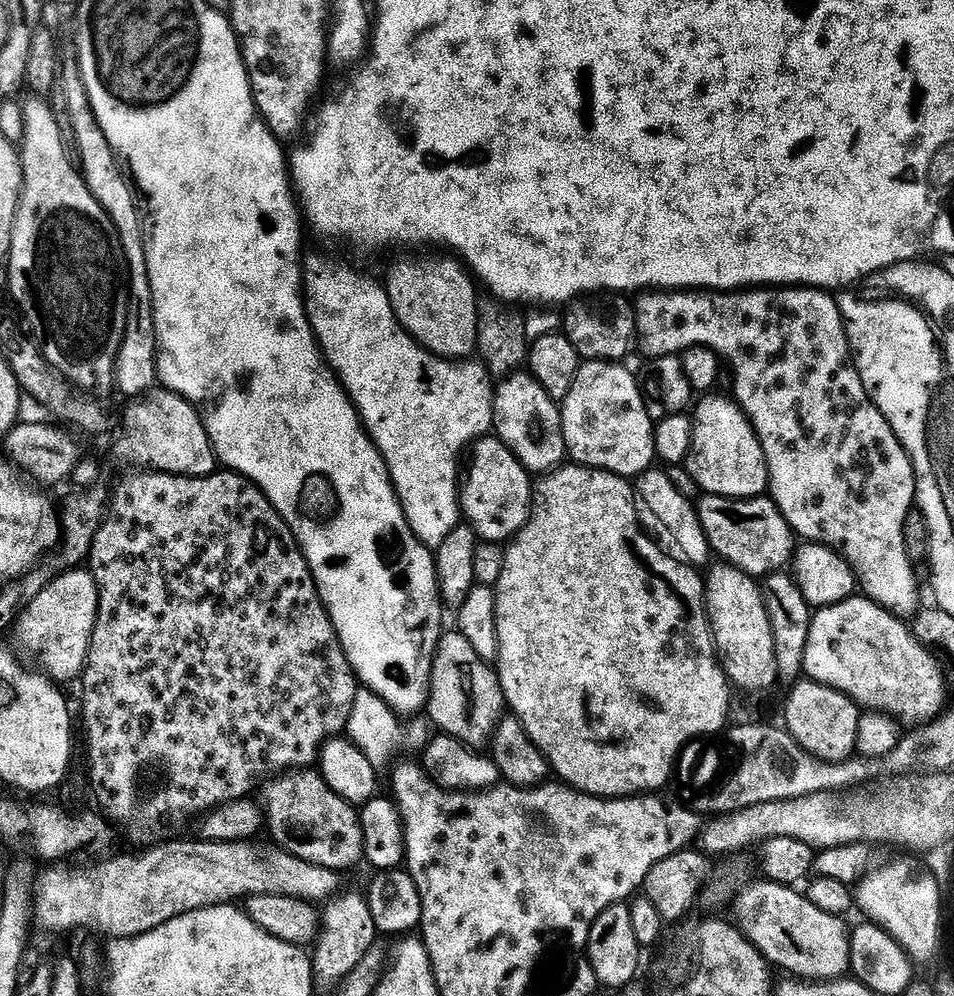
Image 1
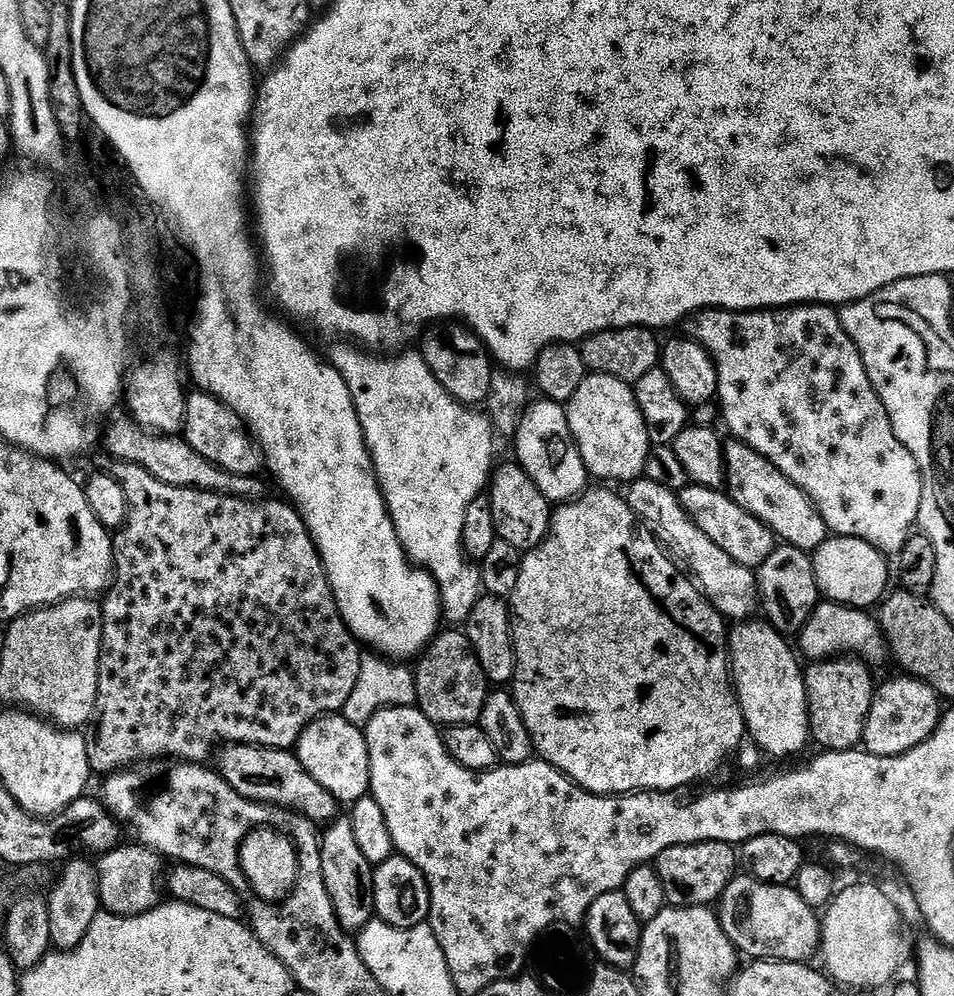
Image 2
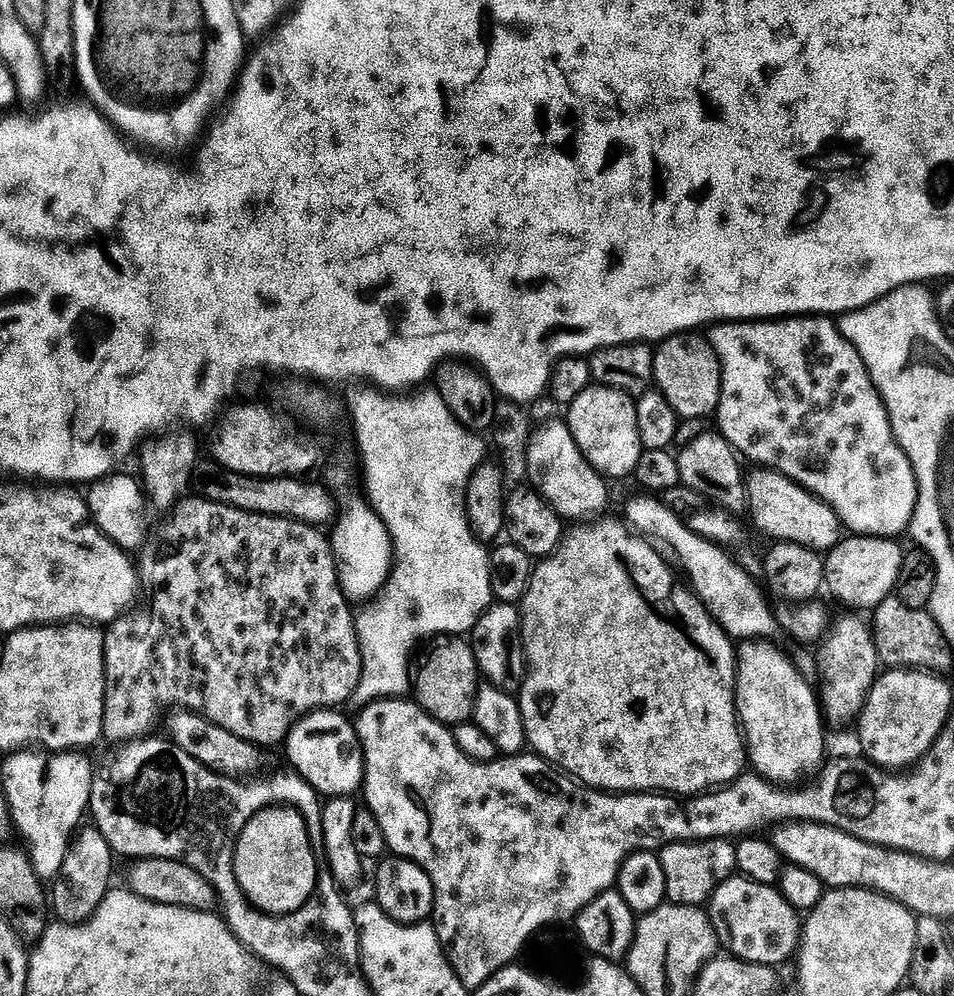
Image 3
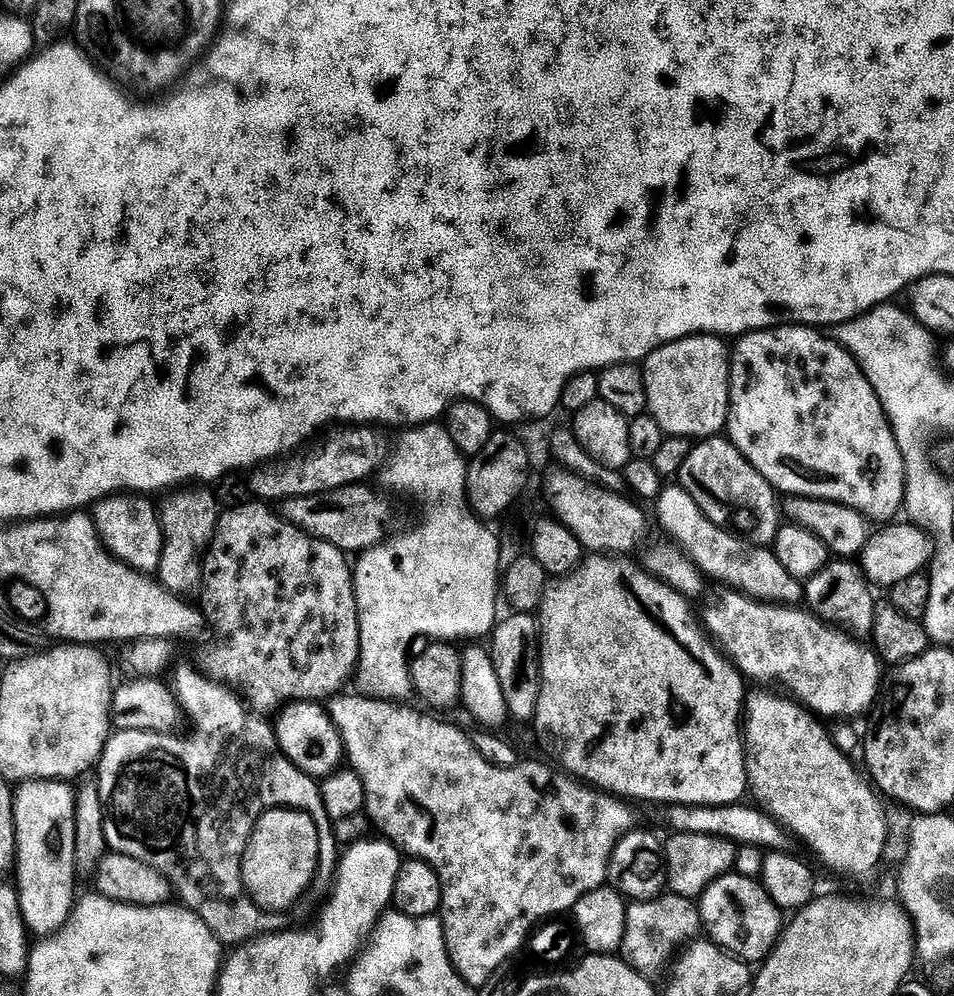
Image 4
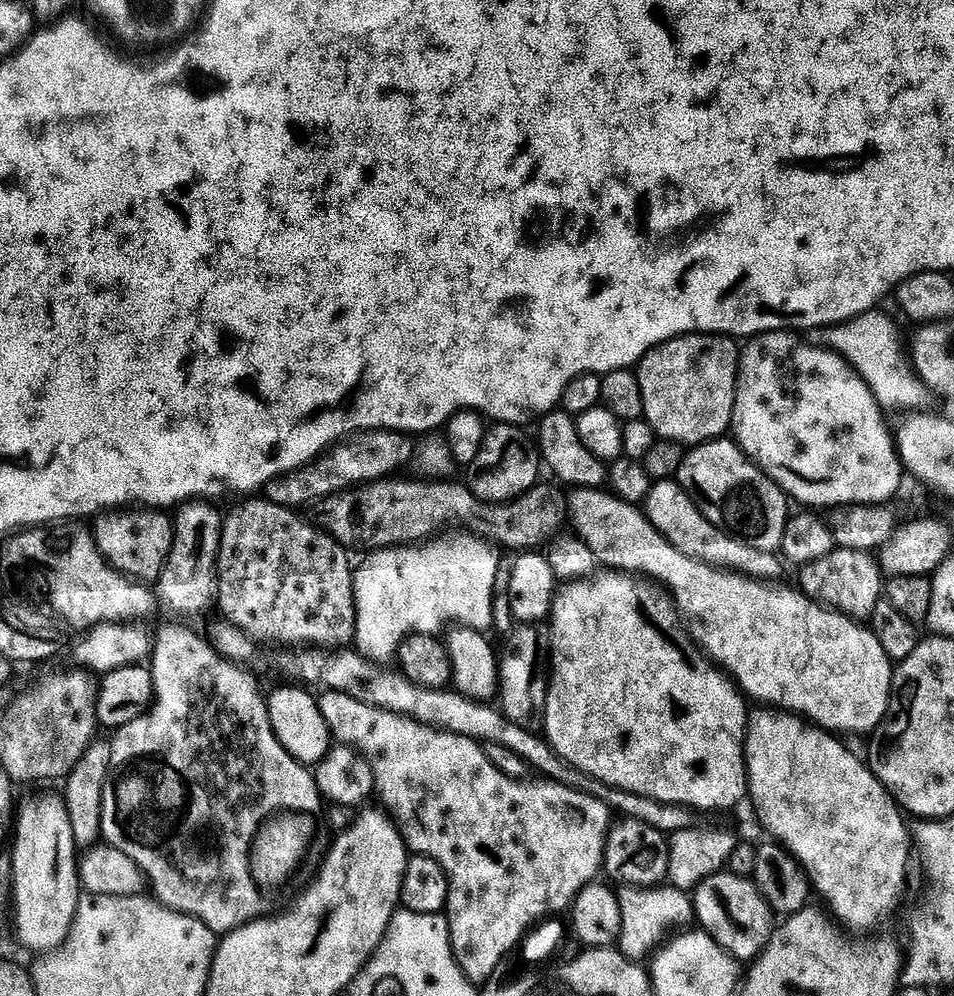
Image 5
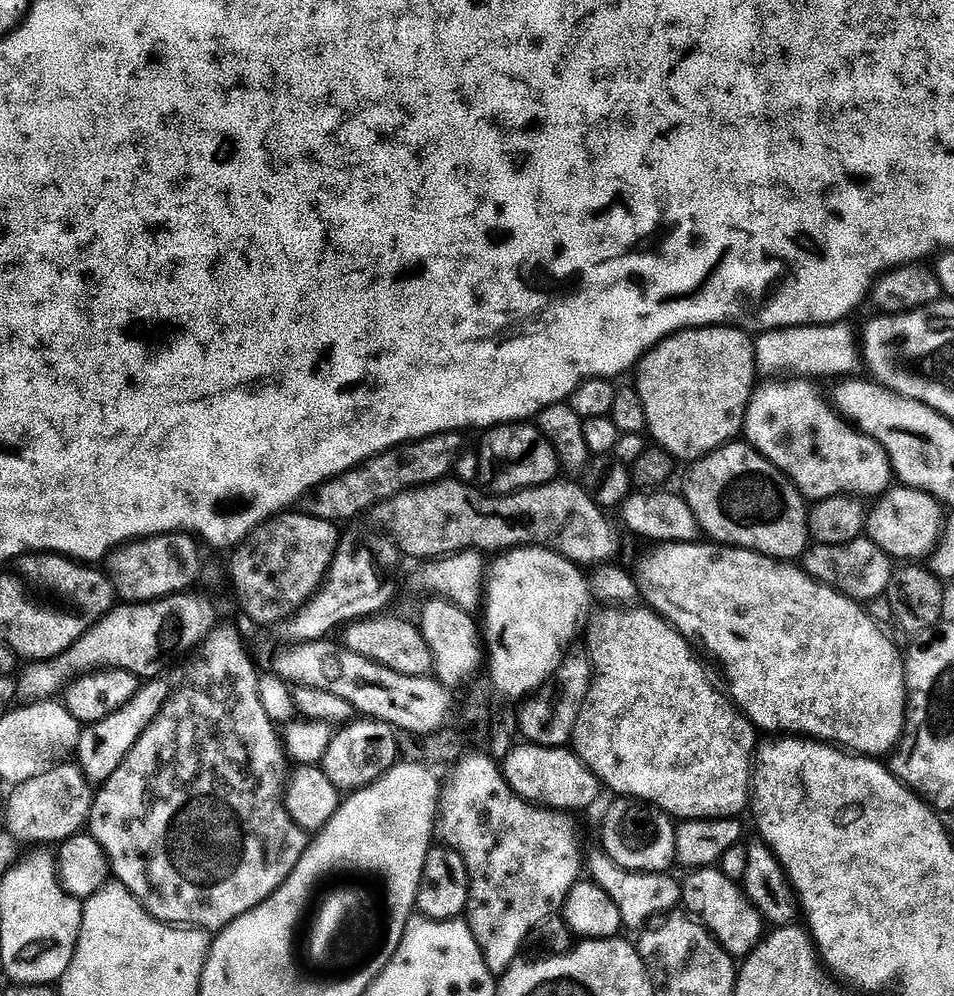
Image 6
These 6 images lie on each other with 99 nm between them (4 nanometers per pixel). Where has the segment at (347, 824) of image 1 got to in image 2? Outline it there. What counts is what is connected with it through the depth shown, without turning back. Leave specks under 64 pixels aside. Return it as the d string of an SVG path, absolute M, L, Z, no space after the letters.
M228 744L225 749L220 756L218 772L242 798L263 806L277 804L280 808L304 815L306 819L312 820L313 824L317 826L328 826L336 820L338 816L336 799L303 768L295 751L286 748L257 748L254 744Z

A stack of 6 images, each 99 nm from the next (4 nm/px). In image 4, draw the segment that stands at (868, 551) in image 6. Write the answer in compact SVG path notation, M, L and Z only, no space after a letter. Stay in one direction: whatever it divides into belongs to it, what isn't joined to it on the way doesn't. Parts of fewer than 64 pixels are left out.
M844 558L833 559L825 568L818 570L818 574L803 585L803 589L807 607L825 624L843 630L853 638L871 637L878 600L872 597L873 589L855 563Z

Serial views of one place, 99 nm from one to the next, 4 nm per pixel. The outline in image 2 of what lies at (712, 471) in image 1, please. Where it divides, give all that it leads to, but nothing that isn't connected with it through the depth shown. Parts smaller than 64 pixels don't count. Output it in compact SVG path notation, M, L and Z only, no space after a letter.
M735 438L723 445L724 484L728 497L742 510L754 514L783 543L792 544L806 553L813 553L830 533L823 518L816 512L816 507L800 488L782 474L766 457L759 456L750 446Z

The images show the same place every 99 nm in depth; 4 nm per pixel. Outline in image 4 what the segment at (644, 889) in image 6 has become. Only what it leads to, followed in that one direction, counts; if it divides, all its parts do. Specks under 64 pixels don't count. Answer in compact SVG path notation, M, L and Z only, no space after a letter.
M661 894L653 900L638 900L628 904L622 956L631 968L643 976L656 978L668 963L668 967L673 963L677 953L691 945L701 932L700 909L693 901L671 894Z

